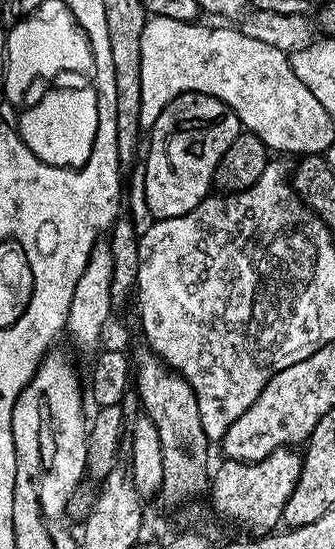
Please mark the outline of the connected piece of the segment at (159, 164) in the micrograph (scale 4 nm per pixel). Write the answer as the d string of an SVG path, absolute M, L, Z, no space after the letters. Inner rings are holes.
M198 91L183 93L167 104L163 113L159 113L159 121L155 121L155 125L147 131L149 156L145 159L145 207L153 214L154 220L183 217L209 198L219 157L227 153L227 145L235 141L242 129L239 117L225 102Z

